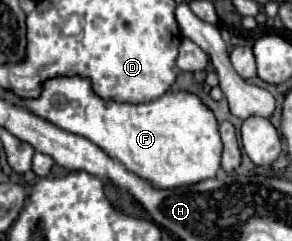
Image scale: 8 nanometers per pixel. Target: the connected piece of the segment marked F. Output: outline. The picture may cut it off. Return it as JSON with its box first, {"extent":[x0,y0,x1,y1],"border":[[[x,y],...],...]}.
{"extent":[19,77,223,189],"border":[[[57,77],[49,79],[43,87],[43,95],[39,99],[19,99],[19,105],[25,105],[35,115],[51,121],[53,125],[61,127],[63,131],[81,135],[101,147],[111,159],[117,159],[125,169],[139,175],[141,179],[149,181],[155,189],[177,189],[181,185],[195,185],[197,181],[215,177],[221,169],[221,153],[223,141],[219,135],[219,121],[215,113],[195,95],[189,91],[167,91],[163,97],[149,101],[149,103],[117,103],[117,101],[103,101],[91,91],[91,83],[83,77]]]}

